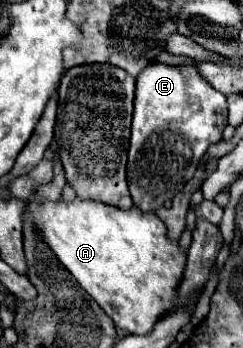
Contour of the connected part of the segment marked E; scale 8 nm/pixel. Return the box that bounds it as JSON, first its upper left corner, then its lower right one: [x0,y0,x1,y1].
[127,63,227,211]

